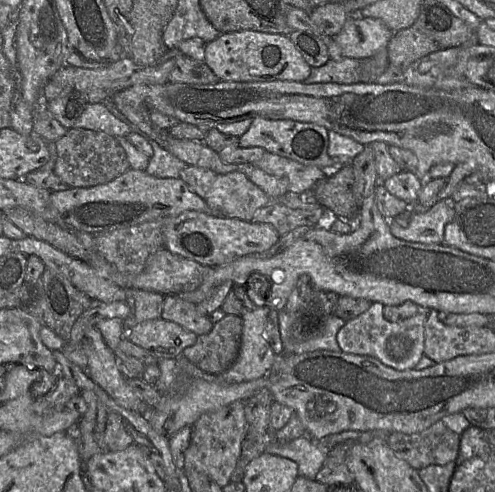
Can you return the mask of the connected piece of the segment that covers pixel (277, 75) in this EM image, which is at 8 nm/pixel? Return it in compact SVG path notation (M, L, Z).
M253 30L220 33L206 43L205 61L220 81L264 82L287 80L304 82L311 66L303 59L288 35Z

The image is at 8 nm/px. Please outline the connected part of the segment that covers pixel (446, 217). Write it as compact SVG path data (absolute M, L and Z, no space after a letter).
M451 200L440 201L427 210L389 220L389 228L398 239L423 244L443 244L445 226L454 218Z

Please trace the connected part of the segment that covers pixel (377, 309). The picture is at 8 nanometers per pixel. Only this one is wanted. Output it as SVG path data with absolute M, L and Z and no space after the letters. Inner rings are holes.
M374 302L368 310L345 323L337 333L337 342L342 352L372 356L396 370L414 369L424 355L424 326L429 312L391 322L384 317L384 305Z

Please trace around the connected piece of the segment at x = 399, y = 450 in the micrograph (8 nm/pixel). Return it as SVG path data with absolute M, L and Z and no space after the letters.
M438 420L419 433L391 432L386 442L399 458L419 470L429 465L444 465L456 461L460 435Z

